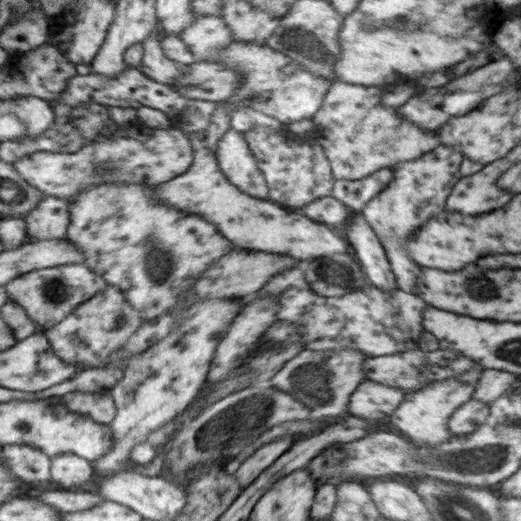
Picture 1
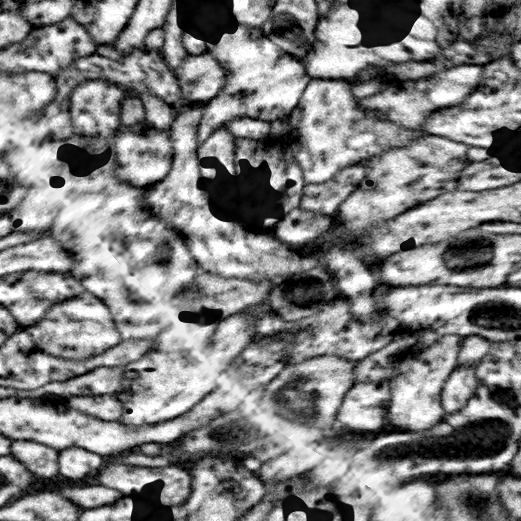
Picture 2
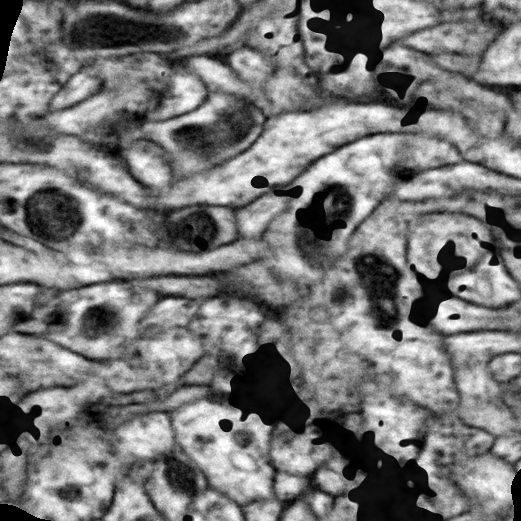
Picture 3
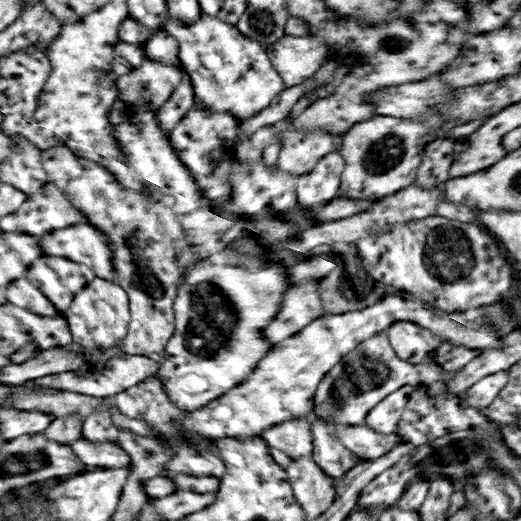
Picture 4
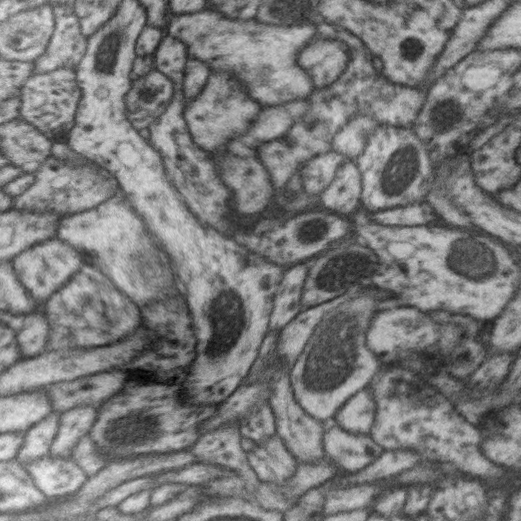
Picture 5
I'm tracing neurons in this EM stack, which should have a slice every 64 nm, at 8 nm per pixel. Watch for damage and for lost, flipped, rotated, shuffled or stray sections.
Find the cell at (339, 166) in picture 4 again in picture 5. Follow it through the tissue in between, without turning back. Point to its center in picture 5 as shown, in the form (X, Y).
(345, 195)

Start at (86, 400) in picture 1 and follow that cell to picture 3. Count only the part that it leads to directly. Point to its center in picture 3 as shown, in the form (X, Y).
(423, 151)

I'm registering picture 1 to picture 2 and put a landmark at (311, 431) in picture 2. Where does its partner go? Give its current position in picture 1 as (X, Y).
(317, 411)

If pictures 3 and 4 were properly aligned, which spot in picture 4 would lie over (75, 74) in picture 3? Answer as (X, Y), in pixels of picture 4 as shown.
(486, 407)

